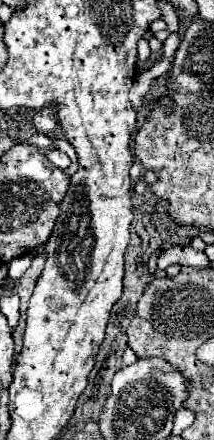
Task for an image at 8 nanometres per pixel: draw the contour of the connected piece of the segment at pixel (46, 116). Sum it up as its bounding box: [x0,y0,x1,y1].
[33,108,57,134]

